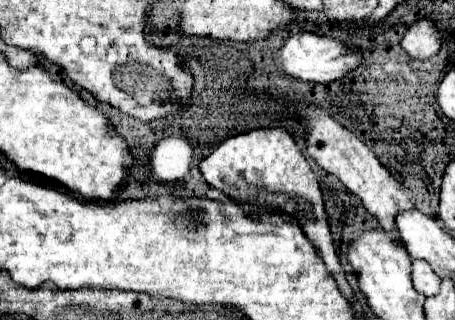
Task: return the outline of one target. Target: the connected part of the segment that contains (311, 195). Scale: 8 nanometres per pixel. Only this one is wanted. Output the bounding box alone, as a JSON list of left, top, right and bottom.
[199,128,353,300]

